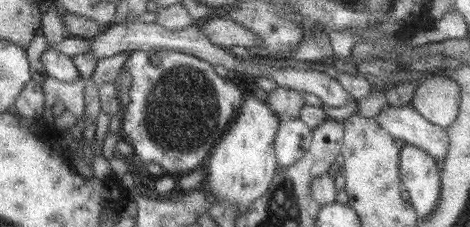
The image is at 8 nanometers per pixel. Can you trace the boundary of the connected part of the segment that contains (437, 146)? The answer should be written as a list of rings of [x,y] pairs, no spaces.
[[[409,104],[391,107],[379,111],[375,119],[377,124],[393,138],[424,150],[434,160],[444,159],[447,152],[447,131],[425,120]]]

